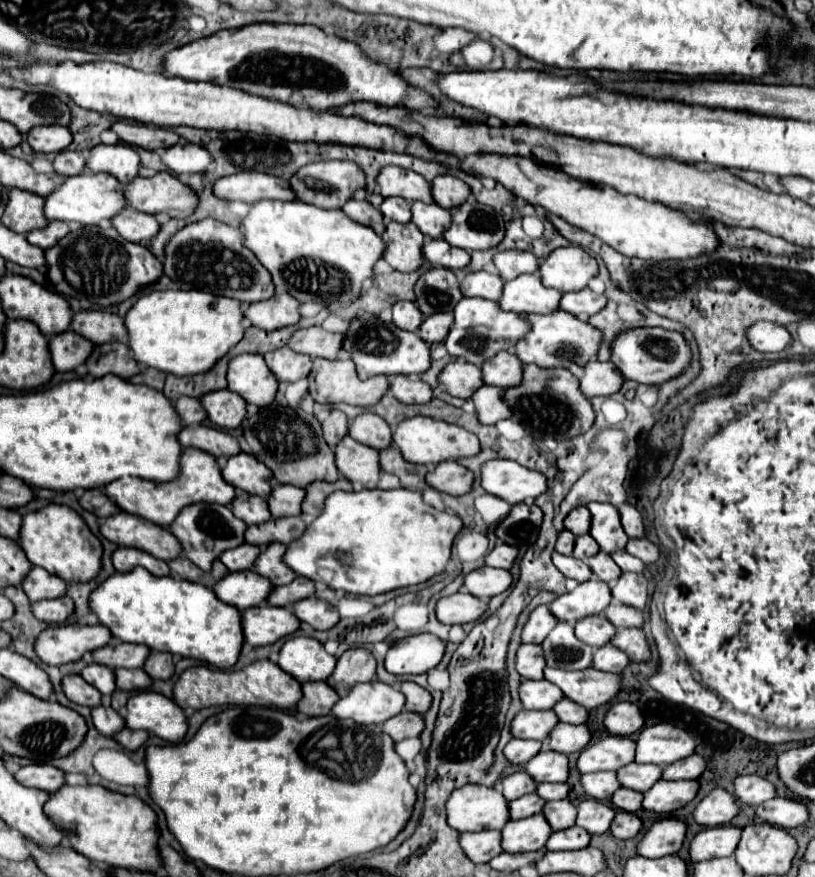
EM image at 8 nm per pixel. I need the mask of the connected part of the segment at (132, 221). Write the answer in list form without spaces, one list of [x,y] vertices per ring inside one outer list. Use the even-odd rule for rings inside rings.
[[[133,207],[123,209],[115,219],[113,225],[119,229],[119,235],[133,243],[151,241],[159,233],[159,221],[153,215],[139,213]]]

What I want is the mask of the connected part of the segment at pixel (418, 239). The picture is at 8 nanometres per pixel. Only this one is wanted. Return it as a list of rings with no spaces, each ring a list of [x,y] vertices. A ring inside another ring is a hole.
[[[387,223],[387,231],[383,233],[383,241],[387,245],[383,259],[401,273],[417,271],[423,265],[423,243],[425,235],[415,227],[415,223]]]

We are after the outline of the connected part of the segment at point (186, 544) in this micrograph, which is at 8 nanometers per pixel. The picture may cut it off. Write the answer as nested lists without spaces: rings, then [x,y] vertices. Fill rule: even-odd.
[[[197,503],[197,505],[189,505],[185,507],[179,517],[171,523],[171,533],[181,541],[183,551],[187,555],[187,559],[191,559],[197,567],[201,567],[203,571],[211,571],[211,565],[215,559],[219,559],[219,555],[227,549],[239,547],[245,543],[243,535],[247,525],[237,519],[231,509],[227,505],[217,505],[217,503]]]

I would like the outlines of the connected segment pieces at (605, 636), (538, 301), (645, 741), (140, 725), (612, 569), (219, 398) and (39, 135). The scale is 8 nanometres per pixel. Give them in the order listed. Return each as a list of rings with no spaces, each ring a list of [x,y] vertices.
[[[589,615],[589,617],[583,617],[581,621],[577,621],[575,625],[575,635],[579,641],[591,645],[593,649],[599,649],[607,643],[611,643],[613,635],[615,635],[615,627],[613,623],[603,617],[603,615]]]
[[[533,273],[533,275],[519,275],[517,279],[507,281],[499,305],[501,309],[519,315],[551,313],[559,309],[559,299],[561,293],[551,287],[545,287],[539,275]]]
[[[659,723],[645,727],[637,739],[637,763],[671,765],[695,753],[693,737],[671,723]]]
[[[139,691],[127,701],[125,723],[129,729],[145,729],[169,743],[181,743],[189,729],[183,709],[153,691]]]
[[[599,551],[597,555],[593,555],[587,563],[589,563],[591,571],[593,571],[601,581],[605,581],[610,588],[616,585],[619,575],[623,573],[623,571],[619,571],[619,567],[615,567],[615,561],[611,559],[611,555],[607,555],[607,553],[603,553],[603,551]]]
[[[229,389],[211,391],[201,397],[201,403],[207,409],[211,423],[217,427],[223,427],[223,429],[241,427],[245,415],[247,415],[245,399],[241,395],[235,395]]]
[[[63,125],[35,127],[25,135],[25,141],[37,153],[59,153],[71,145],[73,135],[71,135],[69,127],[63,127]]]

